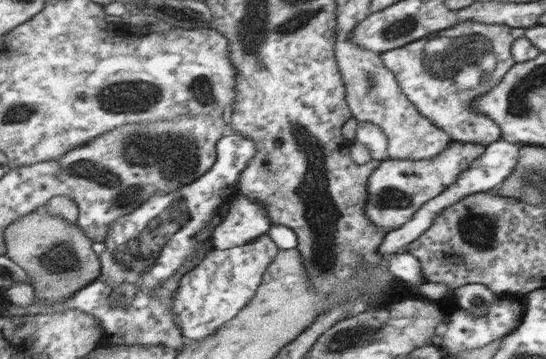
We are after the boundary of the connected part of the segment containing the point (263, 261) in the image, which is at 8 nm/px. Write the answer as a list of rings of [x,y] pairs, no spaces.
[[[274,225],[270,234],[264,234],[248,245],[226,250],[212,250],[206,259],[196,266],[196,269],[182,277],[181,288],[176,294],[178,300],[175,301],[175,320],[179,322],[188,340],[195,341],[214,336],[220,328],[234,320],[255,299],[259,289],[264,285],[268,268],[274,263],[281,250],[296,249],[298,246],[299,235],[295,229],[287,225]]]

